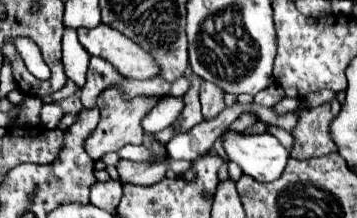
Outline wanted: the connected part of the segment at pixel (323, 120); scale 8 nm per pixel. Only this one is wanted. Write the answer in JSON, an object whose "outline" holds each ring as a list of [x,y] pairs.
{"outline":[[[337,100],[301,110],[299,124],[291,132],[295,138],[291,156],[297,160],[307,160],[337,152],[337,146],[329,136],[329,124],[333,122],[333,116],[337,116],[337,112],[341,112],[341,104]]]}

